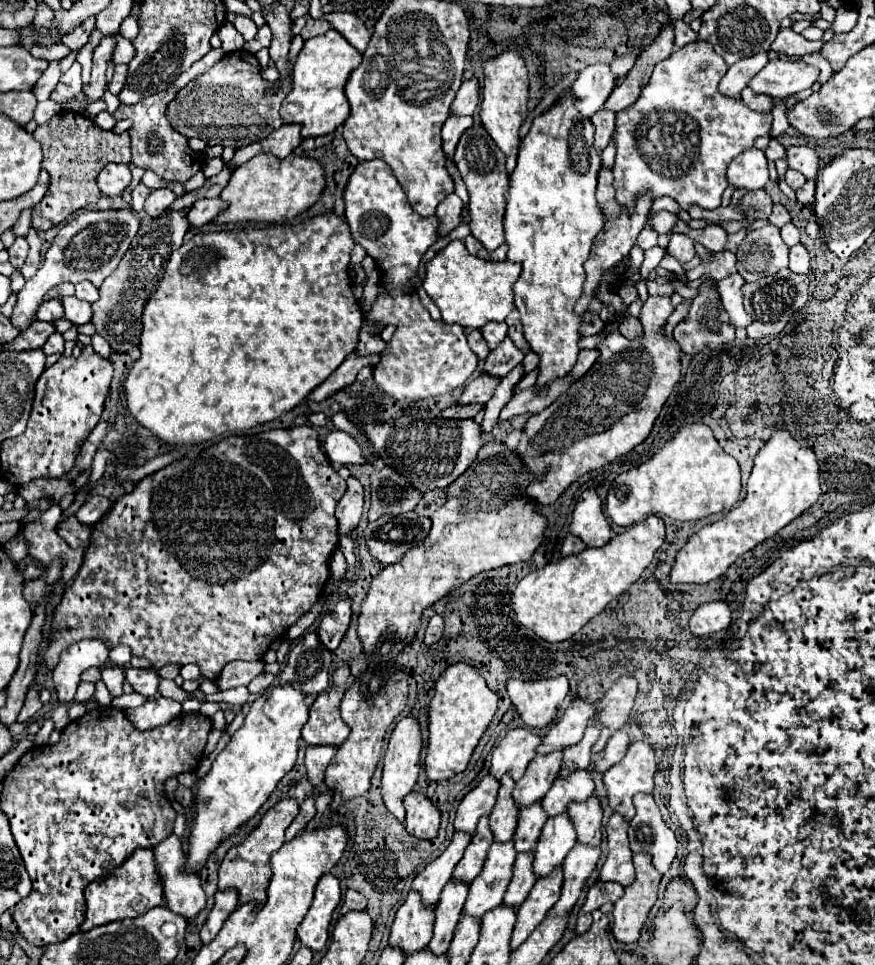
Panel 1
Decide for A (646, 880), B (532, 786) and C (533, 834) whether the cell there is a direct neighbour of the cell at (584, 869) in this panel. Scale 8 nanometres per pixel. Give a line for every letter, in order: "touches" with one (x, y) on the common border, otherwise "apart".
A: apart
B: apart
C: apart

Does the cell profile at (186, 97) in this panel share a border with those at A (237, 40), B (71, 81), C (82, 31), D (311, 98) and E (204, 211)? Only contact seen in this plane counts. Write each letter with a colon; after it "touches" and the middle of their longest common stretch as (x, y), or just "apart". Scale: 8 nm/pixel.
A: touches (234, 51)
B: apart
C: apart
D: touches (283, 99)
E: apart

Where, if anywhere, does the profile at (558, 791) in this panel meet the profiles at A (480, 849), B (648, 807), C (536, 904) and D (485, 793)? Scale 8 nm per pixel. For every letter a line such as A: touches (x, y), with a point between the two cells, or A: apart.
A: apart
B: apart
C: apart
D: apart

